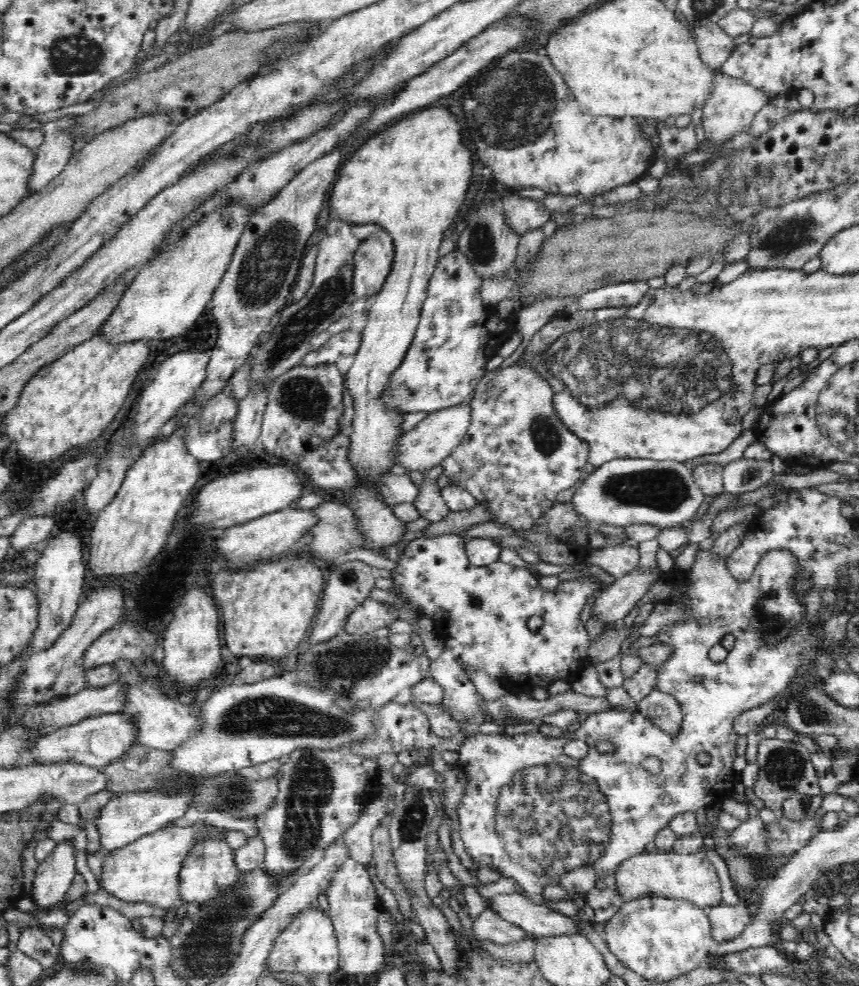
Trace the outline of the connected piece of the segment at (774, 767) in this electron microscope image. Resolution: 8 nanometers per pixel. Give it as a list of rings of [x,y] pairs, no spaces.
[[[762,739],[757,748],[759,777],[753,786],[754,794],[765,808],[776,812],[793,794],[820,795],[819,776],[811,761],[811,753],[801,743],[780,739]]]

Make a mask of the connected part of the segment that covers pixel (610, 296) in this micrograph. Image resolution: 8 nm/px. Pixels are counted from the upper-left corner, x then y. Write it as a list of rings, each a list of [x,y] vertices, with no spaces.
[[[628,281],[603,286],[580,295],[579,309],[598,309],[604,307],[638,306],[646,292],[650,290],[647,281]]]

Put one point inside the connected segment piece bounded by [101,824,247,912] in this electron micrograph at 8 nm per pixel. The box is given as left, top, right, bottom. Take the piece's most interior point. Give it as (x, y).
(147, 870)

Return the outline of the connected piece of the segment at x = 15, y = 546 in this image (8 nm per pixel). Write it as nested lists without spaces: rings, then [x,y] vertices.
[[[25,518],[11,536],[13,553],[41,549],[54,530],[52,518]]]

